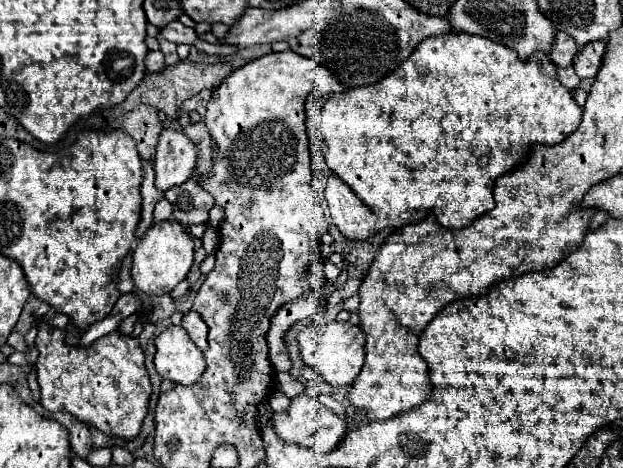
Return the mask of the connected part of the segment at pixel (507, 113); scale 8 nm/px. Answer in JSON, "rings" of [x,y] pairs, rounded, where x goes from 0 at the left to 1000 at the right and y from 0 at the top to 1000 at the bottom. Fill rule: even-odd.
{"rings":[[[727,68],[727,73],[714,73],[714,77],[701,77],[701,81],[685,81],[657,120],[657,132],[647,132],[631,158],[618,162],[612,175],[605,175],[599,184],[557,188],[547,201],[535,201],[522,218],[522,226],[515,235],[515,291],[518,291],[518,312],[522,312],[518,333],[522,333],[525,355],[538,372],[538,376],[528,376],[528,389],[525,389],[522,406],[522,423],[525,436],[528,436],[531,466],[538,474],[538,483],[544,487],[544,496],[560,513],[589,513],[599,500],[605,500],[605,496],[620,487],[640,491],[644,483],[669,479],[669,474],[682,470],[689,457],[698,457],[701,479],[717,487],[717,491],[746,487],[753,474],[759,474],[772,457],[791,449],[791,415],[788,415],[791,380],[801,380],[804,372],[814,372],[814,368],[827,363],[830,355],[836,355],[849,338],[849,329],[859,312],[900,308],[920,278],[926,278],[926,269],[933,261],[933,244],[936,244],[936,235],[920,214],[917,197],[907,184],[900,184],[900,175],[891,158],[888,132],[872,111],[859,111],[846,132],[836,132],[830,124],[830,111],[823,111],[823,107],[817,107],[817,103],[798,94],[798,90],[788,90],[785,81],[772,81],[772,77],[759,77],[759,73],[746,73],[746,68]],[[669,145],[682,145],[682,154],[676,158],[676,154],[669,154]]]}

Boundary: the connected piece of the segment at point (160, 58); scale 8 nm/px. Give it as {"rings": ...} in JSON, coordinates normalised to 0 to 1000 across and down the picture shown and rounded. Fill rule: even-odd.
{"rings":[[[239,111],[236,115],[236,150],[239,154],[262,154],[265,150],[265,120],[262,120],[262,111]]]}

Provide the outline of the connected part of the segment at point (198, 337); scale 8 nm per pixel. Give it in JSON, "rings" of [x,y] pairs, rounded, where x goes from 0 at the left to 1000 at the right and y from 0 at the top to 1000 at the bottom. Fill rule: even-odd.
{"rings":[[[303,667],[294,675],[294,701],[307,718],[307,726],[329,752],[332,748],[332,692],[319,679],[316,667]]]}

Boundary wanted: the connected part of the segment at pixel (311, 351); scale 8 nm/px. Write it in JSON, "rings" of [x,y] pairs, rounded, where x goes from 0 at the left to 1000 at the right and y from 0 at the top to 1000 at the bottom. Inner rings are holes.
{"rings":[[[531,688],[522,697],[499,692],[480,714],[483,735],[483,761],[490,778],[506,786],[525,821],[547,829],[563,825],[563,816],[576,803],[583,778],[586,778],[586,718],[579,697],[567,697],[560,688]]]}

